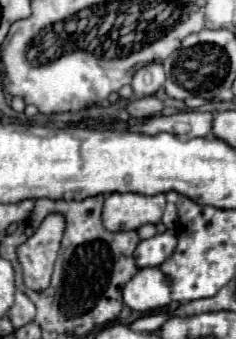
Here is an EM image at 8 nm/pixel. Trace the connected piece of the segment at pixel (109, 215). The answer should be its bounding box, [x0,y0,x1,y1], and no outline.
[102,193,166,231]

